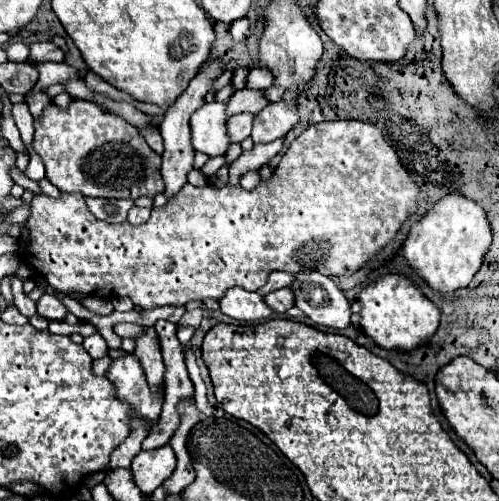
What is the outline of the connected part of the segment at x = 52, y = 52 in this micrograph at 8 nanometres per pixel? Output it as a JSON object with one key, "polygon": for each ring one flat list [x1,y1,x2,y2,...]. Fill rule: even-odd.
{"polygon":[[37,42,29,46,29,60,31,62,63,62,65,54,53,42]]}

